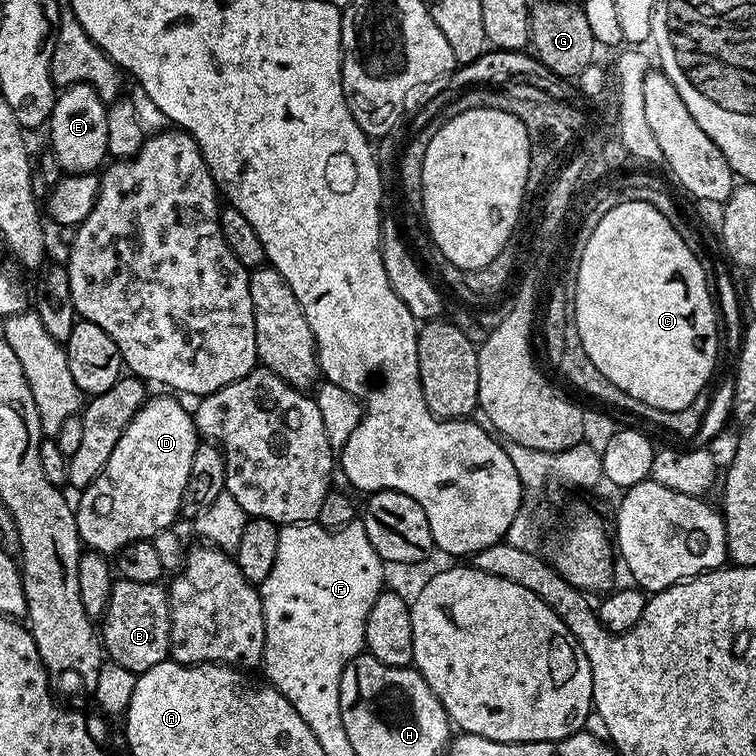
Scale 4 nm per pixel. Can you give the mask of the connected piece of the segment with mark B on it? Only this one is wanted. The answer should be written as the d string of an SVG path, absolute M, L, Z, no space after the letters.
M117 579L112 585L112 597L102 617L102 623L104 623L104 628L102 624L102 648L107 659L137 674L158 666L170 656L168 651L170 642L169 593L165 589L163 592L160 587L159 583L147 584L146 582Z

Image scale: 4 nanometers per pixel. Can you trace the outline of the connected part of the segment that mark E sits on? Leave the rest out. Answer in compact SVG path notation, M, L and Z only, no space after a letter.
M75 84L57 95L46 121L46 129L48 128L48 140L52 143L52 152L56 155L57 162L64 167L65 173L92 174L109 159L106 142L107 117L107 107L100 101L98 94L90 90L90 86Z

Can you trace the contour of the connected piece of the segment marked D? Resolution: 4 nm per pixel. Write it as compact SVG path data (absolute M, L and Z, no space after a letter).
M173 395L149 397L141 408L130 418L114 454L106 462L103 470L96 475L94 482L79 493L80 501L75 501L76 525L81 545L85 549L101 554L115 554L135 540L151 540L164 528L175 525L176 516L181 515L182 494L186 481L190 478L190 466L194 462L194 450L198 443L196 423L193 413L188 412Z

